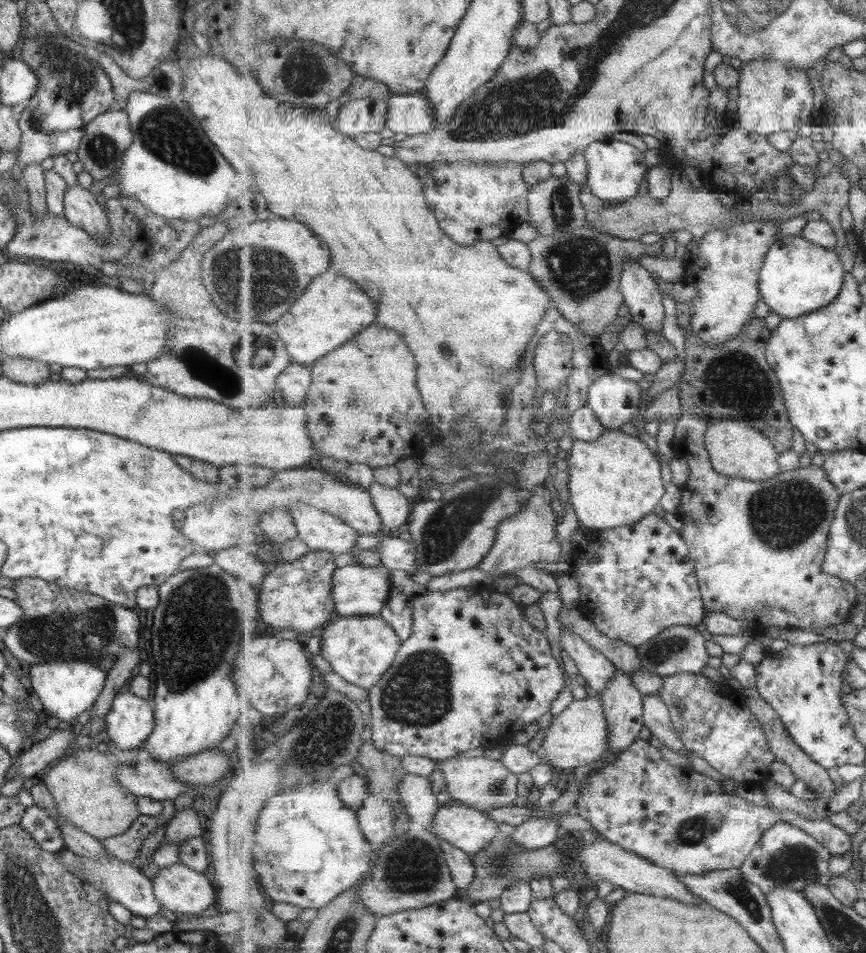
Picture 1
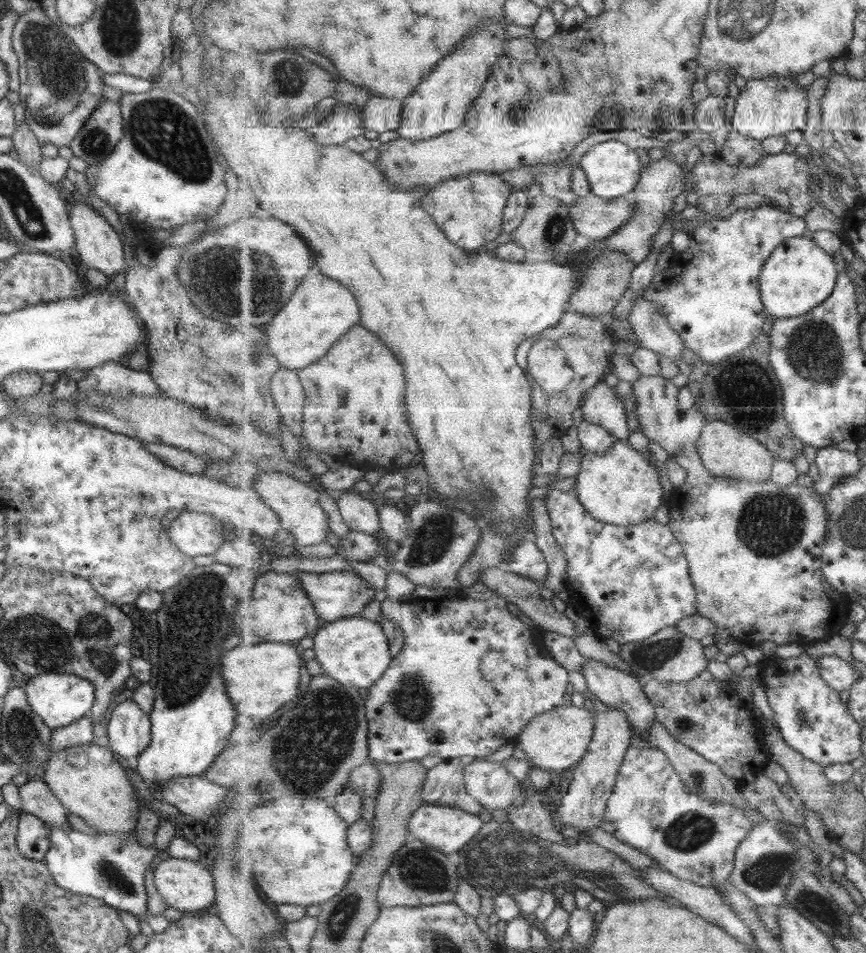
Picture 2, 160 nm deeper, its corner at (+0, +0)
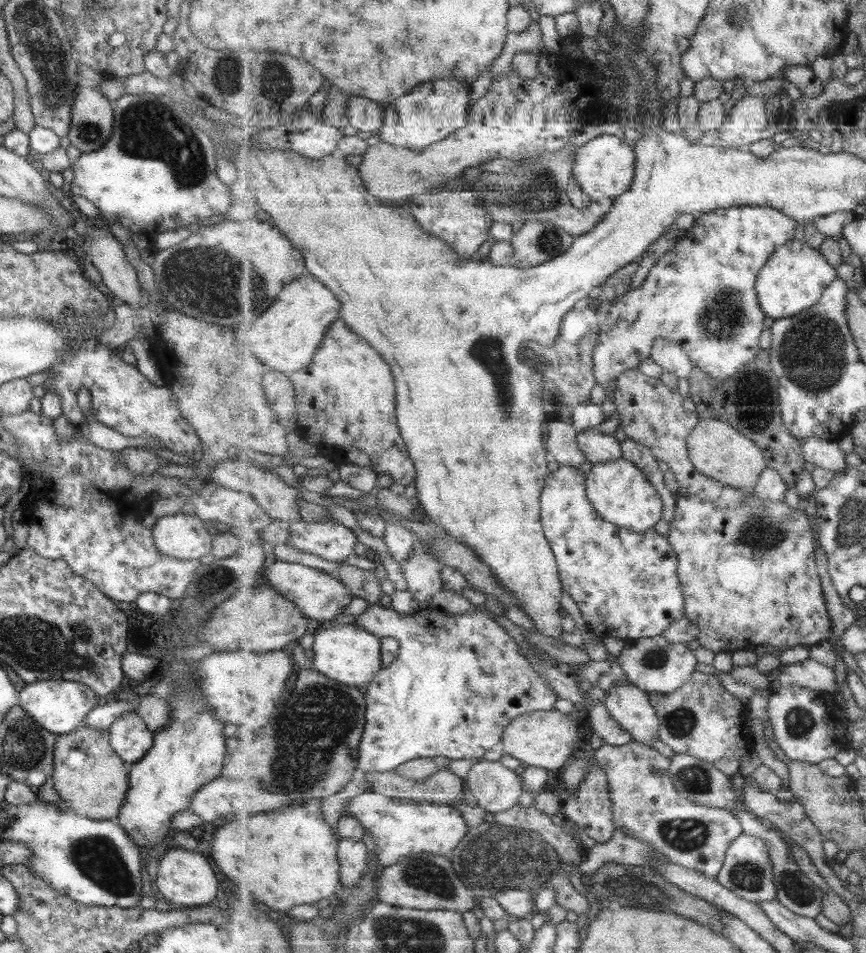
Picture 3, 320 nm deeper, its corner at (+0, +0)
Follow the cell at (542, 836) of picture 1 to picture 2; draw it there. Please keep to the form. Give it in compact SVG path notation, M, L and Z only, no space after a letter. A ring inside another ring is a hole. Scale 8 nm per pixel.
M607 708L606 712L596 714L595 734L590 751L575 765L571 771L571 782L567 792L558 797L558 806L554 808L554 822L559 826L572 827L584 835L588 828L601 827L603 818L607 813L608 800L614 791L616 780L618 779L620 766L626 759L627 752L631 748L631 722L629 715L623 709Z

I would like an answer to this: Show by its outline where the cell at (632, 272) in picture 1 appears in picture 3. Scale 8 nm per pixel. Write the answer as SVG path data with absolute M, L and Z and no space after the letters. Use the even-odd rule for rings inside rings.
M658 339L655 341L651 357L664 370L675 373L678 378L689 379L692 375L694 364L689 355L679 344L672 343L669 339Z

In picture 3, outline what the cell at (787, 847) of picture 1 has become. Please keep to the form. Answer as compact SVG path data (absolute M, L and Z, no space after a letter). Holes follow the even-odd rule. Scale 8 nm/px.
M743 833L731 843L726 854L726 862L716 878L723 886L750 901L772 901L778 895L774 883L774 865L771 864L770 848L761 836Z

